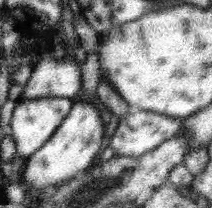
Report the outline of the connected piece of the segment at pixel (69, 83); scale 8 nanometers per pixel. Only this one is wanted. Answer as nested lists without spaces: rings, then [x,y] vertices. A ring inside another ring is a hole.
[[[64,58],[34,62],[21,100],[49,96],[72,98],[83,89],[80,65],[76,59]]]

